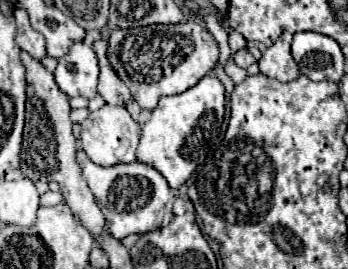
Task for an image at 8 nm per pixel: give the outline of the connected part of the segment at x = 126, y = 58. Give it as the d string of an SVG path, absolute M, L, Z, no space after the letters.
M196 22L114 30L108 42L108 58L112 68L130 88L132 98L140 104L140 108L146 110L154 110L160 96L182 94L196 86L210 70L218 66L220 58L218 42L204 26Z

